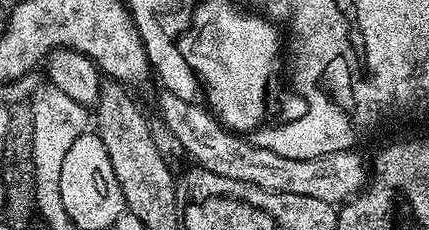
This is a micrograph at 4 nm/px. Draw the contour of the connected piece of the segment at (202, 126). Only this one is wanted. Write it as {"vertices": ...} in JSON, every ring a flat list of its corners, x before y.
{"vertices":[[162,91,157,100,157,112,165,123,165,128,194,156,196,163,209,172,214,172,227,178,235,178,239,181,251,182,260,188,266,188,272,192,286,192,287,194,303,194,303,198,319,198,319,202,327,202,334,206,340,206,347,200,353,199,362,188,365,187,371,172,367,167,367,160,360,156,360,151,336,152,335,154,323,154,319,158,282,158,280,154,271,154,271,150,255,146,252,139,225,127,218,117,204,103,179,98,176,94]]}

